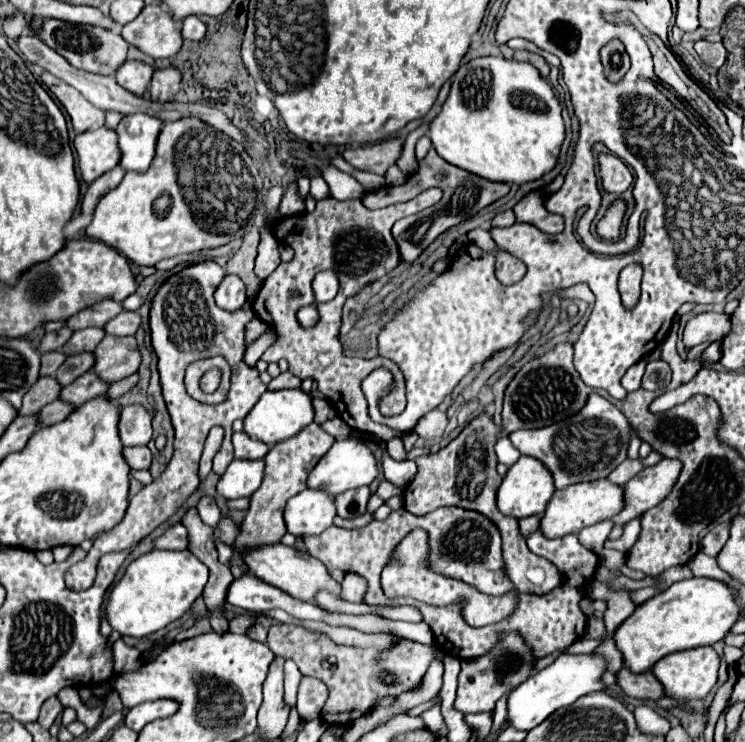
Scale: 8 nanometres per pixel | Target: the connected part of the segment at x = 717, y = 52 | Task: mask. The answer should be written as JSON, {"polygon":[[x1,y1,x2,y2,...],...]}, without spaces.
{"polygon":[[700,39,694,43,694,49,696,49,700,61,712,69,720,69,726,59,726,49,722,43,708,43,708,41]]}

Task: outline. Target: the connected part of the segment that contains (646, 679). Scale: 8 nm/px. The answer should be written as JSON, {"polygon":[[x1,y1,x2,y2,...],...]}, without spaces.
{"polygon":[[626,667,620,669,618,673,618,683,624,689,626,695,636,697,636,699,650,699,650,701,658,701,662,697,666,697,664,687,660,685,660,681,648,671,648,673,632,673]]}

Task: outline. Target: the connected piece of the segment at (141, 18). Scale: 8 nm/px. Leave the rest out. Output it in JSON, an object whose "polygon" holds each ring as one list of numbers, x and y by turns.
{"polygon":[[146,5,134,21,122,27,122,37,152,59,172,57,182,47,182,35,174,25,174,17,160,5]]}

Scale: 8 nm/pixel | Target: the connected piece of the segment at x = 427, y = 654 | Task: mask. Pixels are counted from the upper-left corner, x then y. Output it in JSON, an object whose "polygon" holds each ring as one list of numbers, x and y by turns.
{"polygon":[[278,623,268,629,268,647,276,657,292,659,302,675,316,677,330,689,328,703,322,711,322,719,328,725,340,725,342,713,368,713,382,697,394,697,404,691,420,687,422,677,432,661,434,649,408,639,398,639,390,649,374,647,350,647,338,645,328,635,308,631,300,625]]}

